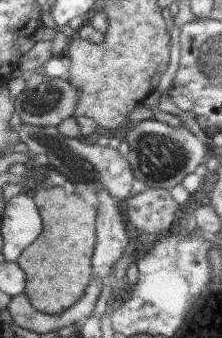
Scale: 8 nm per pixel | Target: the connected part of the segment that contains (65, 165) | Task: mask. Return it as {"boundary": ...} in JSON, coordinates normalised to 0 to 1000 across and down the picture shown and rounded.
{"boundary":[[[95,361],[77,370],[77,391],[90,420],[122,426],[135,453],[216,459],[216,485],[239,485],[338,550],[387,544],[387,556],[419,559],[428,571],[437,559],[468,556],[509,589],[536,595],[586,583],[595,538],[613,527],[577,473],[527,441],[437,423],[401,429],[347,408],[311,408],[275,396],[252,373],[149,373]]]}

